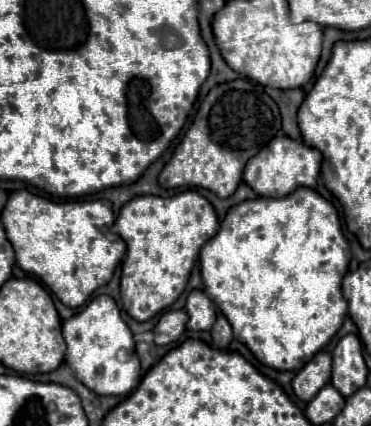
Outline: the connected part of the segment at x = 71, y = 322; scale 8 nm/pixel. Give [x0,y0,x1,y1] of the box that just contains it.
[62,296,140,396]

